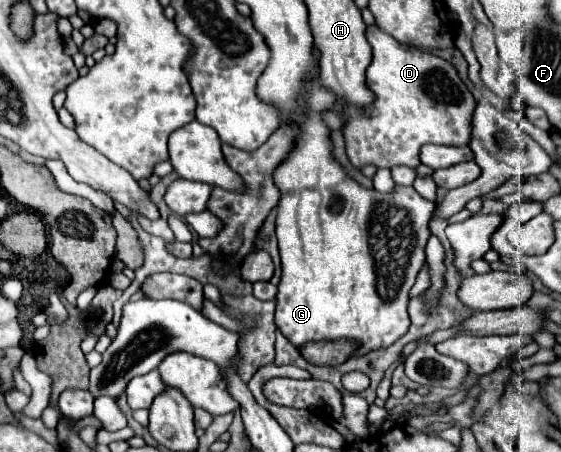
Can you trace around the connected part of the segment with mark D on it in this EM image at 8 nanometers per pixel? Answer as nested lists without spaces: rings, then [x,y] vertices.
[[[377,26],[367,28],[367,40],[373,48],[373,60],[367,68],[367,84],[377,94],[377,100],[367,114],[351,112],[351,122],[345,130],[347,156],[355,168],[373,164],[377,168],[419,166],[419,148],[423,144],[469,146],[471,114],[475,98],[461,82],[451,62],[413,46],[401,44]]]

